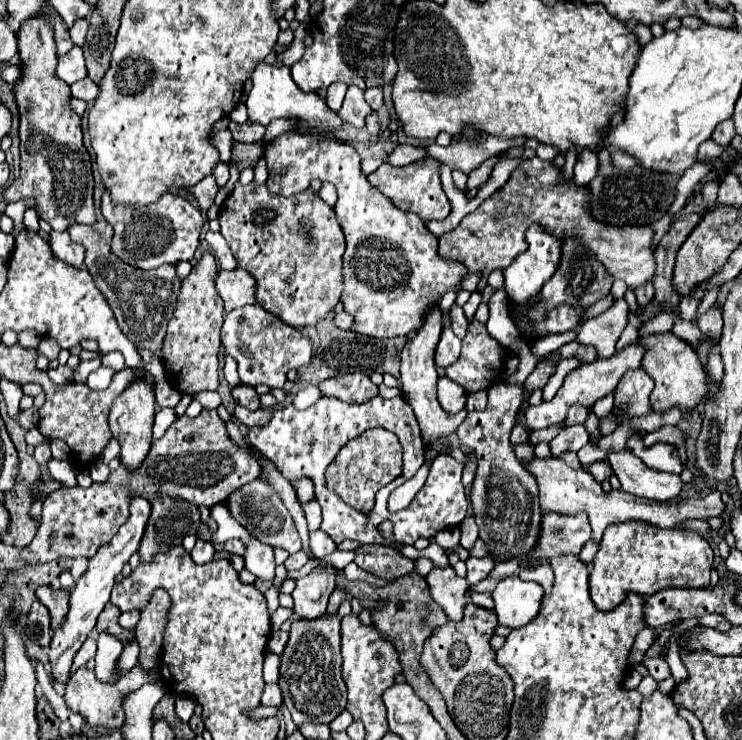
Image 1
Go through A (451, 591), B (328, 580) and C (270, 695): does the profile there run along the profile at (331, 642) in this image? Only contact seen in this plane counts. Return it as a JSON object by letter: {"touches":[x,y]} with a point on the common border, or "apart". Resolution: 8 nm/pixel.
{"A":"apart","B":{"touches":[310,619]},"C":{"touches":[280,691]}}

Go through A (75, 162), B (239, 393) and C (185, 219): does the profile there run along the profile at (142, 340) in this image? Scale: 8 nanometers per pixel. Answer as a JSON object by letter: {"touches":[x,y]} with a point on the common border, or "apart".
{"A":{"touches":[80,223]},"B":"apart","C":{"touches":[126,262]}}

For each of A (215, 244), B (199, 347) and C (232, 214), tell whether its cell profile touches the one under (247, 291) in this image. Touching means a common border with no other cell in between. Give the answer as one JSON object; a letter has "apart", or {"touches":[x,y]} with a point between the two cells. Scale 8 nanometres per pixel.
{"A":{"touches":[229,269]},"B":{"touches":[217,292]},"C":{"touches":[254,282]}}

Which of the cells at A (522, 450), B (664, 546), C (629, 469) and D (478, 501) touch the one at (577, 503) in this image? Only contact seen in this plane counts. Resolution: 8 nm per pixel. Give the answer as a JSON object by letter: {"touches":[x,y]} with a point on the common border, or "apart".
{"A":{"touches":[529,460]},"B":{"touches":[635,520]},"C":{"touches":[647,498]},"D":{"touches":[536,485]}}

